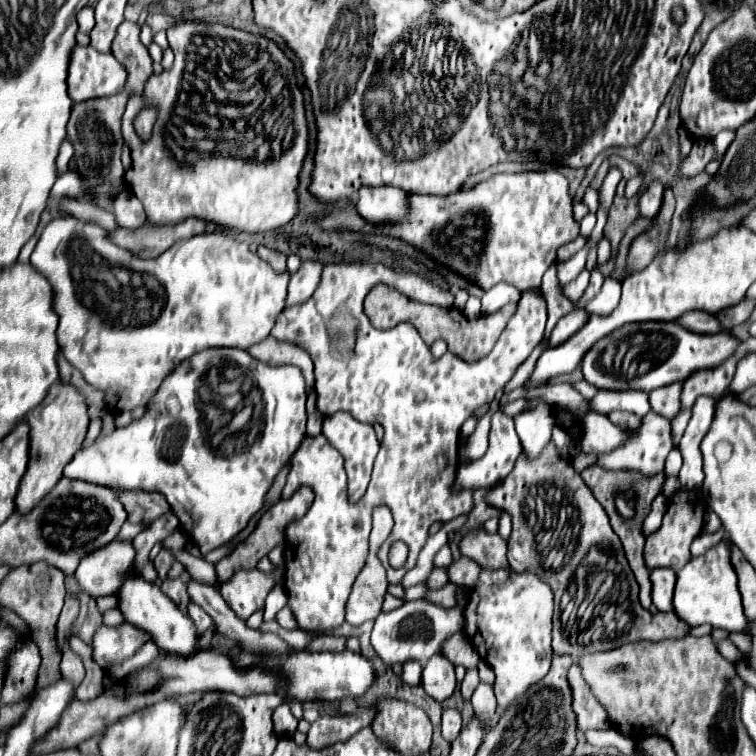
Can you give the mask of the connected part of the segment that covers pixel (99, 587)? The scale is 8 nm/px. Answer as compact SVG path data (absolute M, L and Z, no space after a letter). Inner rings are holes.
M114 539L80 561L76 579L80 587L92 597L114 595L124 583L128 571L134 571L134 557L136 549L132 541Z

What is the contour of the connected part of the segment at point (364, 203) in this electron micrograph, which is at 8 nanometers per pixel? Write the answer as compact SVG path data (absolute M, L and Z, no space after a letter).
M362 187L358 191L356 211L376 225L392 223L392 219L404 215L404 199L408 199L406 191L396 191L392 187Z

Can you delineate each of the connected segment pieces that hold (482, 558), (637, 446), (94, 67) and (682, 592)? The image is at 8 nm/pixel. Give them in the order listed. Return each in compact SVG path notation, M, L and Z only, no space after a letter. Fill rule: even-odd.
M476 527L460 539L460 553L486 567L508 567L506 551L506 541L484 527Z
M648 413L644 417L644 427L630 435L630 441L620 449L600 455L598 465L604 469L634 469L644 471L644 475L656 475L664 469L666 455L674 449L670 419Z
M76 45L68 69L68 95L74 103L94 97L108 97L124 89L126 71L116 63L114 55Z
M722 541L708 553L700 557L692 557L678 573L676 591L674 591L674 611L688 625L708 623L712 627L720 627L724 631L744 633L748 627L748 619L742 609L742 599L738 591L738 577L730 563L730 549Z

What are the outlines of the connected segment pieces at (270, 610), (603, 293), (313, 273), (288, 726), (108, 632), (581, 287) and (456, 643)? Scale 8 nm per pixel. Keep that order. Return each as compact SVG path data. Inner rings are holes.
M278 583L274 587L274 591L270 591L266 605L264 605L264 621L272 621L276 617L276 613L286 605L286 589L282 583Z
M610 277L604 281L600 293L584 305L584 311L588 315L608 315L616 309L618 301L620 301L620 283L614 277Z
M304 261L300 265L300 269L290 277L286 307L304 303L308 297L312 297L316 283L320 281L320 271L322 271L322 265L318 261Z
M282 703L276 711L274 711L274 729L280 737L290 737L296 727L294 727L294 715L290 711L290 707L286 703Z
M124 623L120 627L102 625L94 635L92 657L100 667L106 667L110 663L120 663L132 657L148 639L150 635L146 631L140 631L130 623Z
M582 271L570 285L562 286L563 294L570 298L572 302L577 302L584 295L586 287L588 287L588 279L590 279L590 273Z
M454 633L450 635L444 645L442 645L442 655L452 663L452 665L462 665L462 667L476 667L480 657L476 651L472 651L472 643L464 639L464 633Z

